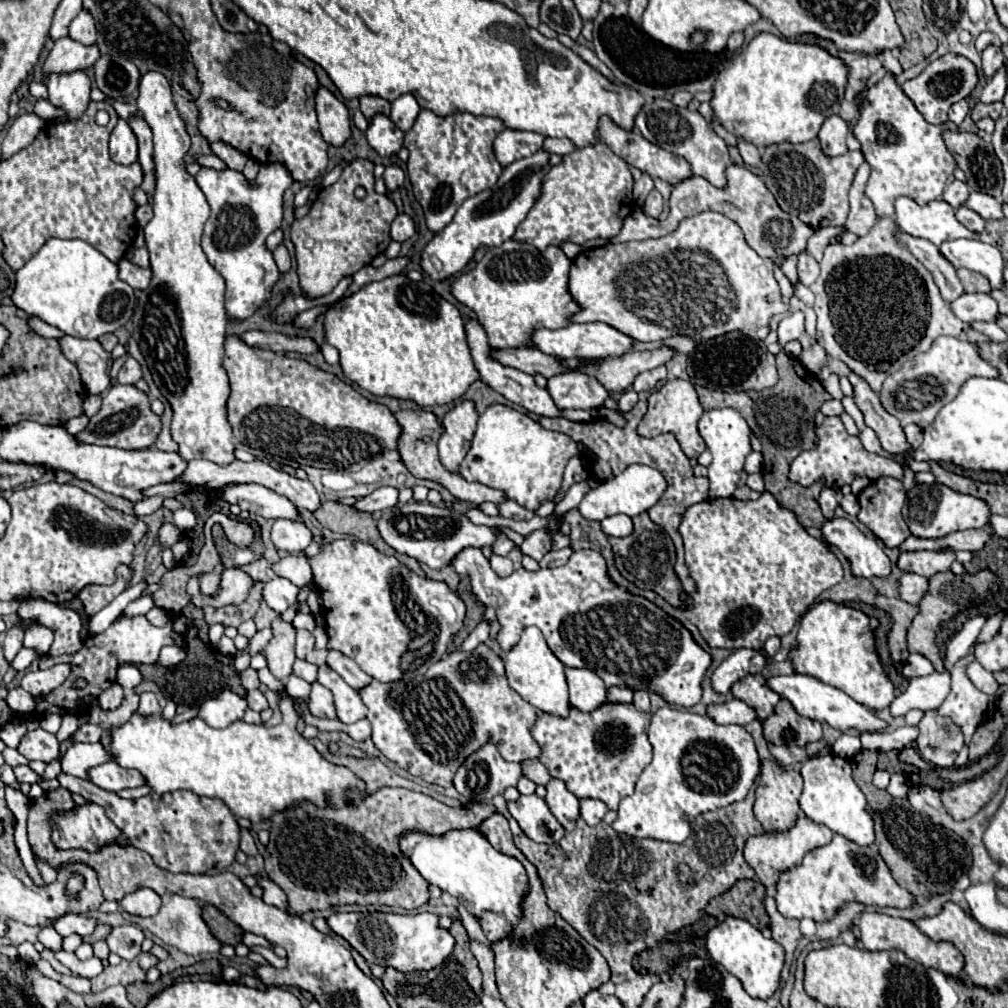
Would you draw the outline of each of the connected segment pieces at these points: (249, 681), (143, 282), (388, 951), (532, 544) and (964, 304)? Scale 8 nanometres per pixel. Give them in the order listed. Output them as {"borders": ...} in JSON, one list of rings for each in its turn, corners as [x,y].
{"borders":[[[[246,669],[246,671],[242,671],[242,673],[240,673],[240,679],[242,679],[242,687],[244,687],[246,691],[250,691],[250,689],[258,689],[258,685],[260,685],[258,675],[256,675],[254,669]]],[[[122,259],[118,263],[120,267],[120,279],[126,281],[130,287],[134,289],[144,289],[148,287],[150,279],[152,279],[152,269],[144,269],[144,267],[138,267],[134,263],[130,263],[128,259]]],[[[334,911],[326,919],[328,927],[344,937],[370,965],[380,963],[398,971],[434,969],[438,967],[454,947],[454,937],[438,927],[438,915],[416,913],[416,915],[392,915],[392,913],[340,913]]],[[[550,521],[544,529],[530,533],[530,535],[524,539],[524,543],[520,545],[520,551],[522,551],[524,555],[528,555],[528,557],[540,561],[540,559],[550,551],[550,539],[548,539],[548,533],[554,531],[554,529],[558,529],[558,527],[560,527],[558,521]]],[[[964,293],[952,303],[952,313],[964,323],[972,321],[996,321],[998,307],[990,295],[982,293]]]]}

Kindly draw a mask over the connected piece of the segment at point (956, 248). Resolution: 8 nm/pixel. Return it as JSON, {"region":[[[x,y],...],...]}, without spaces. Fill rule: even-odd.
{"region":[[[954,239],[940,245],[942,255],[958,269],[966,267],[984,275],[992,289],[1004,287],[1004,257],[998,247],[982,243],[980,239]]]}

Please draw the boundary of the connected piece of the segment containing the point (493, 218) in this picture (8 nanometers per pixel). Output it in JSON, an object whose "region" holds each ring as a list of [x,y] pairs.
{"region":[[[536,151],[536,155],[514,161],[504,169],[492,189],[466,199],[456,211],[452,223],[438,231],[434,239],[424,247],[420,255],[422,271],[428,273],[434,281],[446,281],[468,265],[478,247],[496,247],[512,239],[516,227],[524,221],[530,207],[534,205],[534,199],[540,195],[542,177],[550,169],[548,157],[550,155],[546,151]]]}

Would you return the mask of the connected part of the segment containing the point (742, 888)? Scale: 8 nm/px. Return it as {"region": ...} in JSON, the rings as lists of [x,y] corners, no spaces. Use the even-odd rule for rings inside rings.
{"region":[[[738,881],[728,893],[712,899],[706,907],[706,913],[724,921],[728,915],[746,919],[760,931],[770,925],[762,899],[766,897],[766,889],[762,883],[756,881]]]}

